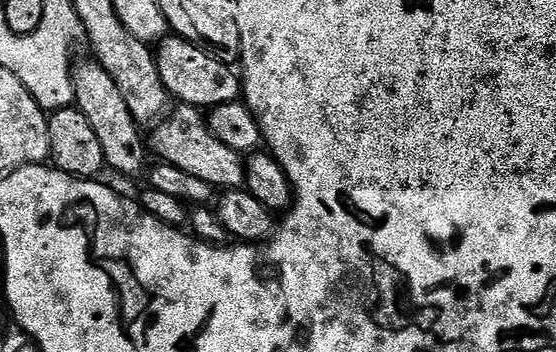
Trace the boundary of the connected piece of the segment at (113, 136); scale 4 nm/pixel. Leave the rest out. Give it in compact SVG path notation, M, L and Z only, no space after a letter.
M88 61L74 64L71 80L75 86L74 106L78 107L81 113L85 113L85 121L93 125L97 141L101 141L104 164L123 175L142 176L148 166L147 155L149 156L148 148L145 146L145 135L136 123L133 113L129 113L129 105L125 105L117 85L113 85L113 77L109 77L109 73L105 73L105 69L99 63Z

